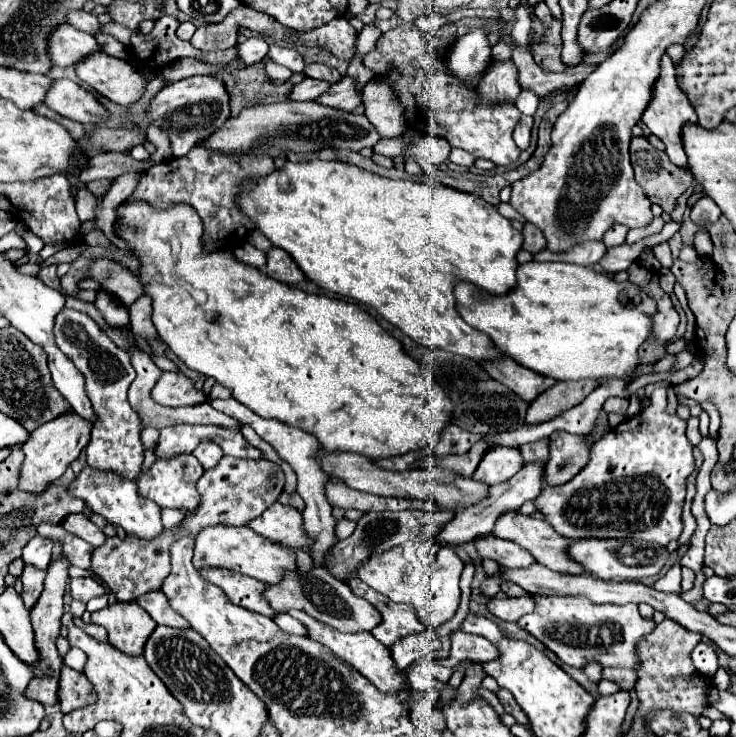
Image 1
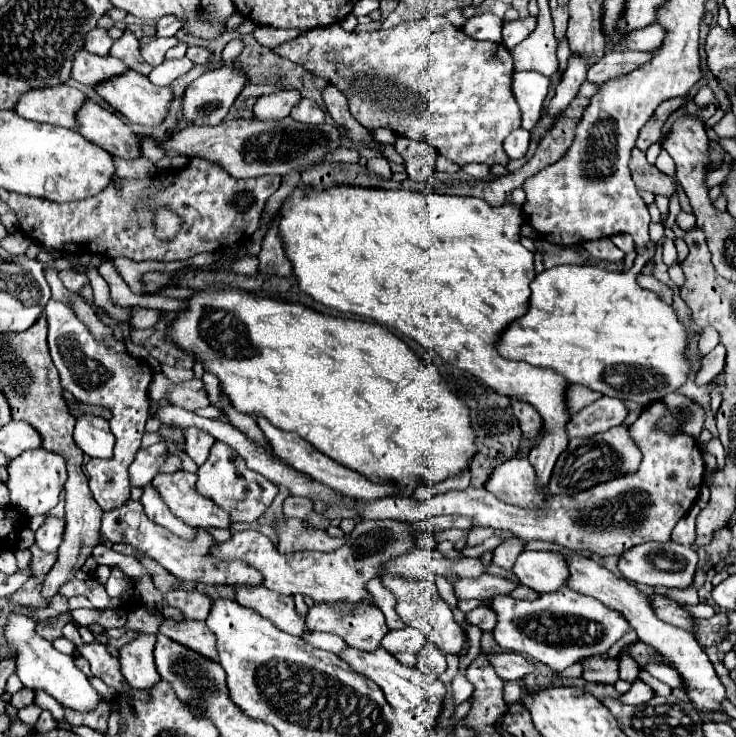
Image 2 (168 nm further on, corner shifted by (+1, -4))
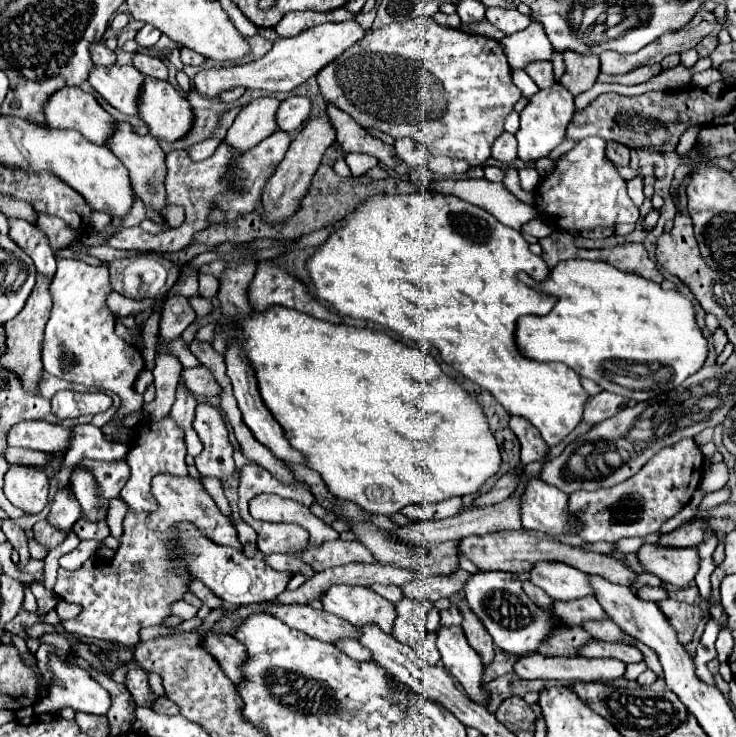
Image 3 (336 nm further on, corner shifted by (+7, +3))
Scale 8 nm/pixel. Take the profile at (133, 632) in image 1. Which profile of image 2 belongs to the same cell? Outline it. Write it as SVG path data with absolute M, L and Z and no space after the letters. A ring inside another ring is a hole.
M136 631L136 637L118 649L122 675L126 677L128 685L136 689L150 689L154 683L160 681L152 657L154 643L156 635Z

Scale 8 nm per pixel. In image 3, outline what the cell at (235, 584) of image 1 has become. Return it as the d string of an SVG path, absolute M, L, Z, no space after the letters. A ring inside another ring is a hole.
M268 606L266 612L322 642L336 644L344 638L360 638L360 630L356 626L326 610L316 610L312 606Z

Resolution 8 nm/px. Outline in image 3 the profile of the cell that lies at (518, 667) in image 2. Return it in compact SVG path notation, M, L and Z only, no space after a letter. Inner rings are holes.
M526 656L514 664L514 672L524 680L564 680L592 682L616 680L626 672L626 664L616 658L582 658L582 656Z

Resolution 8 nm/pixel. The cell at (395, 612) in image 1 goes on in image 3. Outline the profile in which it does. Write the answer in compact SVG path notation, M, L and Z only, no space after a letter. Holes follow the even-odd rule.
M372 584L370 588L372 588L376 594L380 594L382 598L390 600L392 604L398 604L398 602L402 600L402 592L400 592L400 588L398 588L398 586L382 586L382 584Z

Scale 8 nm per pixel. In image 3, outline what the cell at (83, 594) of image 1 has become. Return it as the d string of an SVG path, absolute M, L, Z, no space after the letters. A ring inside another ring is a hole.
M154 476L150 486L158 508L148 516L128 508L120 546L110 562L104 563L92 557L74 572L58 568L54 592L66 602L82 606L82 612L76 618L62 622L66 632L96 640L120 642L134 648L140 642L140 630L144 626L164 624L164 620L172 616L170 604L182 600L182 596L188 592L188 584L194 580L188 568L182 568L180 562L174 562L182 556L182 552L174 546L178 522L194 524L202 536L220 546L242 550L236 528L218 510L198 480L190 476Z

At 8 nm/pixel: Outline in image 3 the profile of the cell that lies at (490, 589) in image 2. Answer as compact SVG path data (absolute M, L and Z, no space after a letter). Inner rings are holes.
M460 570L450 578L426 578L426 580L410 580L400 586L404 598L408 600L430 600L454 596L464 588L464 580L468 580L468 572Z

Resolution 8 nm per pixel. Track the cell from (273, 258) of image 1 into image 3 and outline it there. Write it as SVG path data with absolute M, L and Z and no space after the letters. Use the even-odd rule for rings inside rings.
M326 110L320 116L316 116L316 118L312 118L312 120L306 122L306 126L300 130L300 134L292 140L292 144L290 144L290 148L286 152L286 158L282 160L282 164L278 164L276 174L270 178L270 182L266 184L266 188L262 192L264 218L268 222L286 220L286 218L290 218L296 212L302 196L306 194L306 190L310 186L310 180L312 180L316 168L320 166L320 160L322 160L326 148L334 140L336 140L336 130L334 130L334 126L332 126Z

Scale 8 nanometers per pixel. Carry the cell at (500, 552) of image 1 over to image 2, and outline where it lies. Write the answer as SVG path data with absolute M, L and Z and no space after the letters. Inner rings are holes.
M522 551L512 571L526 587L534 589L536 593L558 591L568 575L564 557L550 551Z

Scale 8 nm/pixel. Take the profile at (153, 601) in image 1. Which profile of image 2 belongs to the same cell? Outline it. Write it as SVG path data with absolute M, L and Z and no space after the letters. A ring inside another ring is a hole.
M162 617L162 623L158 627L158 633L194 649L206 655L208 659L214 659L214 635L206 631L204 621L194 621L194 619L168 619Z

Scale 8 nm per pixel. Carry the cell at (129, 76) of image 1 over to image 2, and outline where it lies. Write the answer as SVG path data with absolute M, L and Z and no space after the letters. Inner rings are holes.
M132 69L98 83L94 87L94 91L104 101L108 101L118 113L122 113L130 123L138 123L138 125L158 125L166 117L166 111L168 111L168 105L172 99L172 93L168 87L156 87L144 75L140 75Z

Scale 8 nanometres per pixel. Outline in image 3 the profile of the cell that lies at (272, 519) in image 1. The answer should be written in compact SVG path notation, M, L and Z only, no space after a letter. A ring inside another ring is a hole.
M332 540L324 542L322 546L308 546L304 554L296 554L304 562L308 562L316 572L344 566L350 562L362 562L362 564L376 564L376 558L372 552L360 544L360 542L344 542L344 540Z

